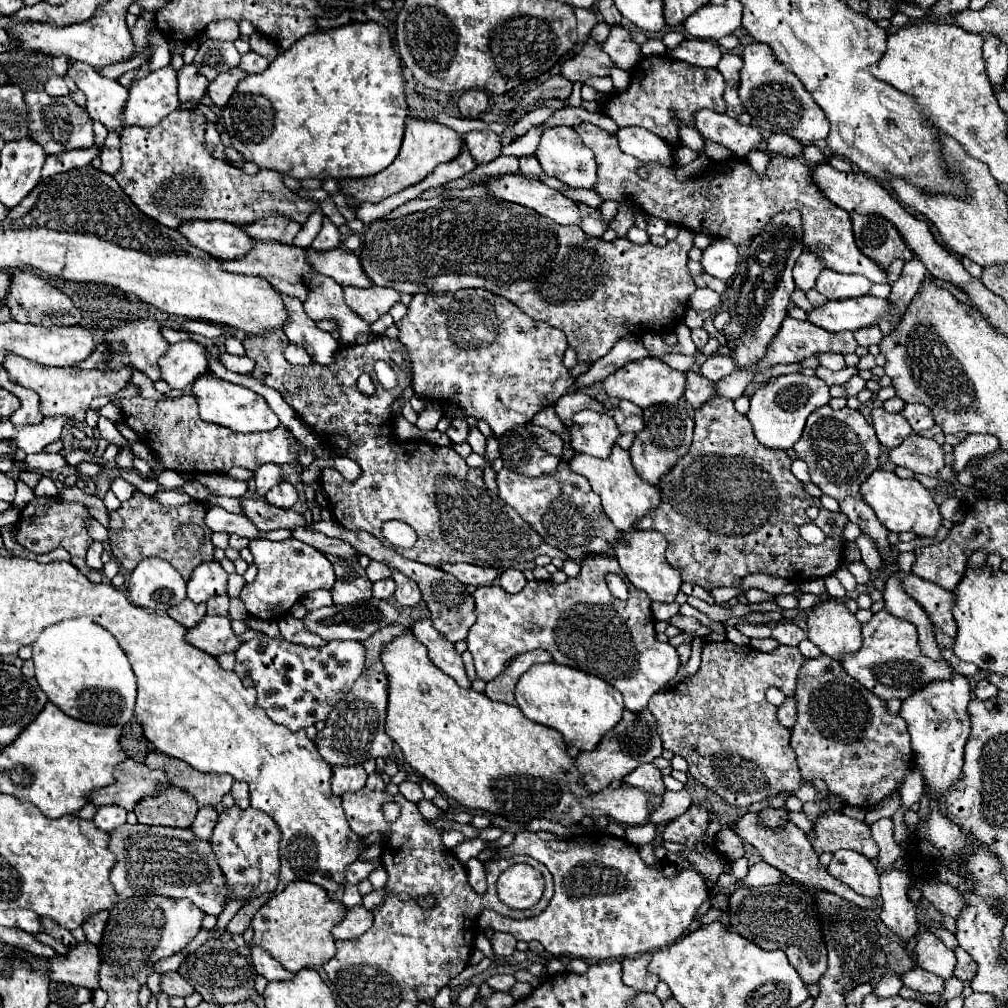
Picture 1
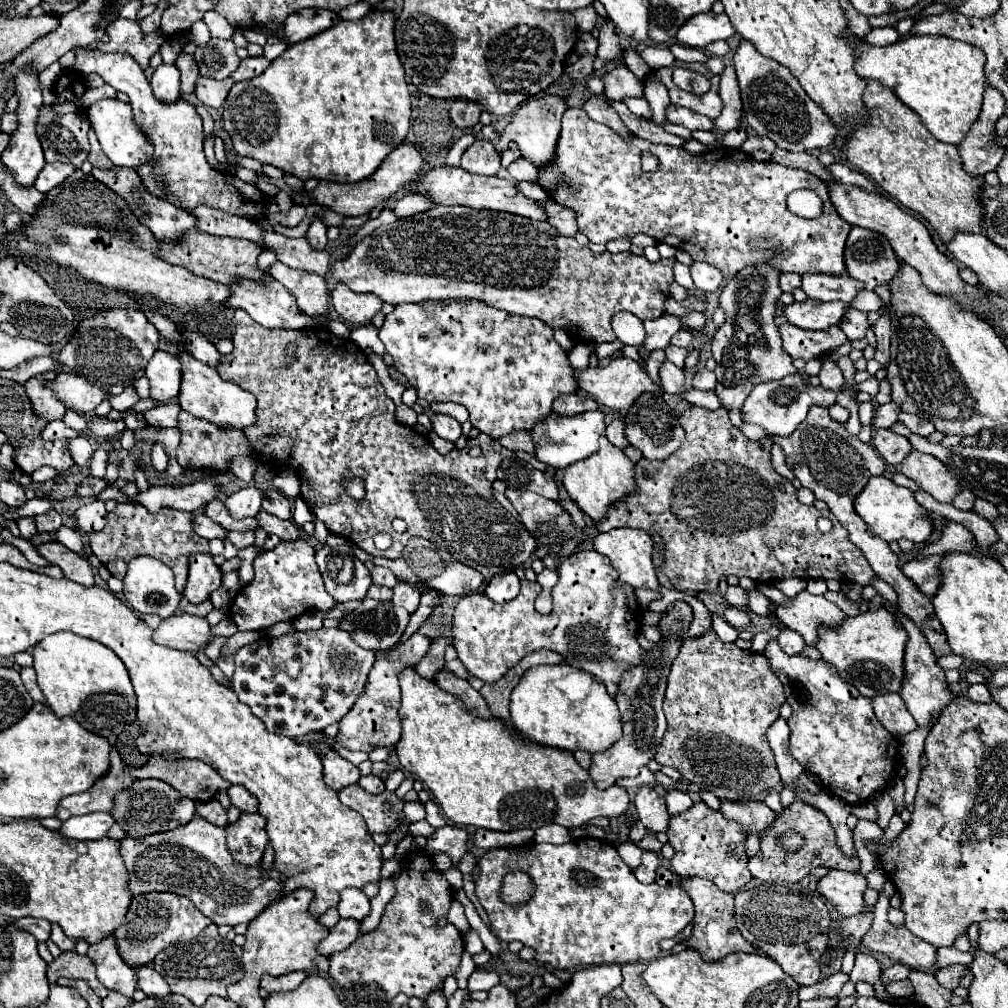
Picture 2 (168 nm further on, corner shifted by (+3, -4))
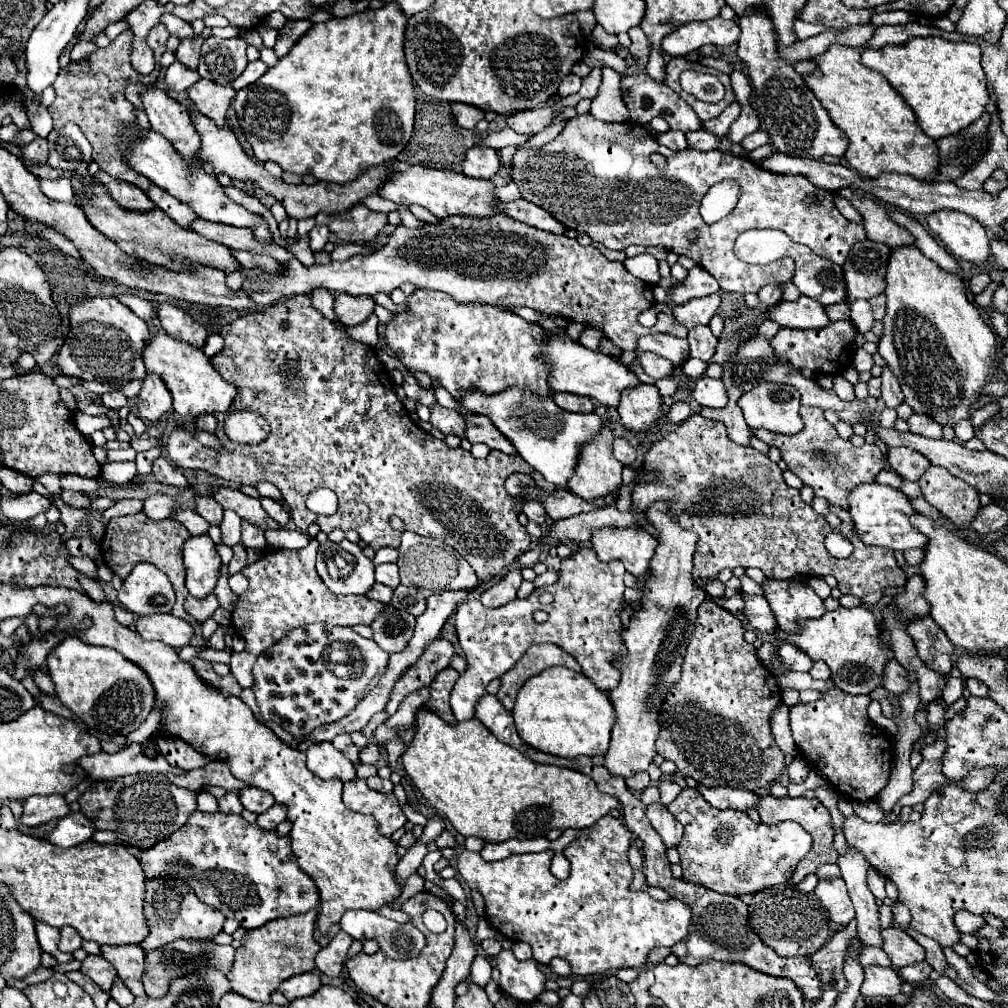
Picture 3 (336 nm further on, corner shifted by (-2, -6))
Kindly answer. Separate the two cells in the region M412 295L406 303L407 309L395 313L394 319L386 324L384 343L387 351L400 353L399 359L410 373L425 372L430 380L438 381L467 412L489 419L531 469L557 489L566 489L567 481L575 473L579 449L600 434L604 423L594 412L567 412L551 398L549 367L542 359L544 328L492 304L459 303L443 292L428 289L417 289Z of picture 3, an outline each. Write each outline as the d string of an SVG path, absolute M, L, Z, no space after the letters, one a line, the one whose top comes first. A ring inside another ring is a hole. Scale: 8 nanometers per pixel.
M417 289L412 295L406 303L407 309L395 313L394 319L386 324L384 335L387 351L400 353L399 359L410 373L425 372L430 380L438 381L454 399L463 396L471 387L488 395L497 395L510 387L528 389L536 395L550 395L549 367L542 359L542 326L523 320L509 309L484 303L459 303L440 291Z
M474 387L468 388L456 401L470 414L485 416L511 442L515 453L557 489L566 489L567 481L575 473L579 449L595 439L604 425L594 412L574 413L559 408L551 395L536 395L533 391L510 387L497 395L484 394Z

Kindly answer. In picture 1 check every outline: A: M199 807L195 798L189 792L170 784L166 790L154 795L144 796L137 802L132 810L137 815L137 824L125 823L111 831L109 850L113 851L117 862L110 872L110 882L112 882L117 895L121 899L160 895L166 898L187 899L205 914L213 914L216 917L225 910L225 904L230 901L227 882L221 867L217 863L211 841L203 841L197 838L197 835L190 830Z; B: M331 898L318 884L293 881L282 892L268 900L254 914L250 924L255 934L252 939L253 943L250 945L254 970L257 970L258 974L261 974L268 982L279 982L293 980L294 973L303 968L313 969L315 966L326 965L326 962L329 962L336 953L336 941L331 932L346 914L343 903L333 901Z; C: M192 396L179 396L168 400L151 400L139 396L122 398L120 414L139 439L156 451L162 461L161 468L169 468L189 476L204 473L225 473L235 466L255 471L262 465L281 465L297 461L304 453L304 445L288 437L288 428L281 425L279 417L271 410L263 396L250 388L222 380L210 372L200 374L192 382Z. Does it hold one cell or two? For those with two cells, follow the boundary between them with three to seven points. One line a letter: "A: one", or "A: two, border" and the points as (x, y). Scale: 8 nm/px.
A: two, border (138, 823), (164, 826), (189, 828)
B: two, border (252, 945), (258, 945), (266, 950), (293, 973)
C: two, border (191, 396), (196, 400), (198, 414), (205, 421), (234, 431), (267, 431), (280, 425)

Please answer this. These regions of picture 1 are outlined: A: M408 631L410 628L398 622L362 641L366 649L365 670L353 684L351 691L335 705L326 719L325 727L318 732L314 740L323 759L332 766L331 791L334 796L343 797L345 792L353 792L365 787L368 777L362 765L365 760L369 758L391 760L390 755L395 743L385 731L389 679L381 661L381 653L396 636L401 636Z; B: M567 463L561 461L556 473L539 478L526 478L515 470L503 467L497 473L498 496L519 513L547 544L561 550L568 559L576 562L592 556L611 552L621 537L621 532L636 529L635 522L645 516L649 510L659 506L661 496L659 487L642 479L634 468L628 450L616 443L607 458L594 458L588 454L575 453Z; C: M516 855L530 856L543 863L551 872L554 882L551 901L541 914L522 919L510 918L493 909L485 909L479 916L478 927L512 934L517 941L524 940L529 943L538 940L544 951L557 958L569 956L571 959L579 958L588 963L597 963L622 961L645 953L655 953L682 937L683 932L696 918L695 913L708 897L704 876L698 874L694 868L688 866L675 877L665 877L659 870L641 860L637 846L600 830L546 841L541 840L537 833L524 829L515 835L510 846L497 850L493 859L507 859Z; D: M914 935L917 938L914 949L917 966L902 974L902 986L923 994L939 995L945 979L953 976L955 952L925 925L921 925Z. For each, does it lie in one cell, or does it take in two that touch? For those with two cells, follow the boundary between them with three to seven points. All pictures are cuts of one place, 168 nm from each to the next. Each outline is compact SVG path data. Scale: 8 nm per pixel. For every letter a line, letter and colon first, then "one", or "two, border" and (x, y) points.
A: two, border (361, 764), (334, 765), (332, 767)
B: two, border (568, 463), (574, 473), (588, 481), (604, 514), (620, 532)
C: one
D: two, border (917, 966), (936, 974), (944, 980)

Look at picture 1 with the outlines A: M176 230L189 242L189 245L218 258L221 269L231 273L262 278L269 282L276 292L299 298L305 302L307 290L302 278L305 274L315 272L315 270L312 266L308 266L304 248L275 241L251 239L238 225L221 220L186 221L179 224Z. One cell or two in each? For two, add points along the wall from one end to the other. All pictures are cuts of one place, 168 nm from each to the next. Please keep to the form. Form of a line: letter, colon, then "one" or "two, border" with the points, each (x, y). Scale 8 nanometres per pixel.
A: two, border (253, 239), (252, 245), (240, 257), (220, 261)

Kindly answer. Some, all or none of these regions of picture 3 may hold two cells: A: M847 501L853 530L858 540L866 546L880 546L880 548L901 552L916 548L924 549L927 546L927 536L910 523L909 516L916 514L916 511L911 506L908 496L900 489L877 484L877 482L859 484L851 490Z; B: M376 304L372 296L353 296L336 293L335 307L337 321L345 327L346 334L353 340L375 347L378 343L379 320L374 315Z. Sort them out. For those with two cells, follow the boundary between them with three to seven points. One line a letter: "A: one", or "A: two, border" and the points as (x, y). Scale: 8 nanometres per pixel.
A: one
B: two, border (373, 315), (369, 315), (356, 325), (345, 327)

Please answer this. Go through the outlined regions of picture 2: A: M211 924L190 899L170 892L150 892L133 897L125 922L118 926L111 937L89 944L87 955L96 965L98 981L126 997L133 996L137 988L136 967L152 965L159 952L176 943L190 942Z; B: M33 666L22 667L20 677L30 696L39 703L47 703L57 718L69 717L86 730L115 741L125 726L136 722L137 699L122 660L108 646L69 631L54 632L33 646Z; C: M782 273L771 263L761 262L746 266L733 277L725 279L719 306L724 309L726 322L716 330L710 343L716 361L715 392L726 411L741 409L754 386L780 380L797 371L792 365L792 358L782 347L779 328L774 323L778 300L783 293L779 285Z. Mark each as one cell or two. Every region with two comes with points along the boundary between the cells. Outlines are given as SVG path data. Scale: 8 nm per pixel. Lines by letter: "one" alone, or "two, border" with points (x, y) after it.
A: two, border (112, 936), (115, 941), (117, 954), (134, 969)
B: two, border (33, 666), (36, 683), (43, 694), (45, 702)
C: one

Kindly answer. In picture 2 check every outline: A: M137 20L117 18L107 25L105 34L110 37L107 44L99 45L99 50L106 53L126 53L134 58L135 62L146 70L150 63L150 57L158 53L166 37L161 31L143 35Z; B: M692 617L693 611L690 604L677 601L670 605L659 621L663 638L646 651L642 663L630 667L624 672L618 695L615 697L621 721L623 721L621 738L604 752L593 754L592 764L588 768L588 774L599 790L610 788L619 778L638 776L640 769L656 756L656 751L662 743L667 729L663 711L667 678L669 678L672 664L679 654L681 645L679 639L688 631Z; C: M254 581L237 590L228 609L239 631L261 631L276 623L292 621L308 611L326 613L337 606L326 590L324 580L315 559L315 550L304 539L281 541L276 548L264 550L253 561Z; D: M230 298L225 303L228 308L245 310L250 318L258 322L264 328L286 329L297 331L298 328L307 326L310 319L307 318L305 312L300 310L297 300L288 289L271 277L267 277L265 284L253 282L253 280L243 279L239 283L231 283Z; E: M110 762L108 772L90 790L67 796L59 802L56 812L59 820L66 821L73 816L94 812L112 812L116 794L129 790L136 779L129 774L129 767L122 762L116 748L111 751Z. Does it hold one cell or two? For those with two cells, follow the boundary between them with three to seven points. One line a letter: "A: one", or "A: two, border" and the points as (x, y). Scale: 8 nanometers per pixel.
A: one
B: one
C: one
D: one
E: one

